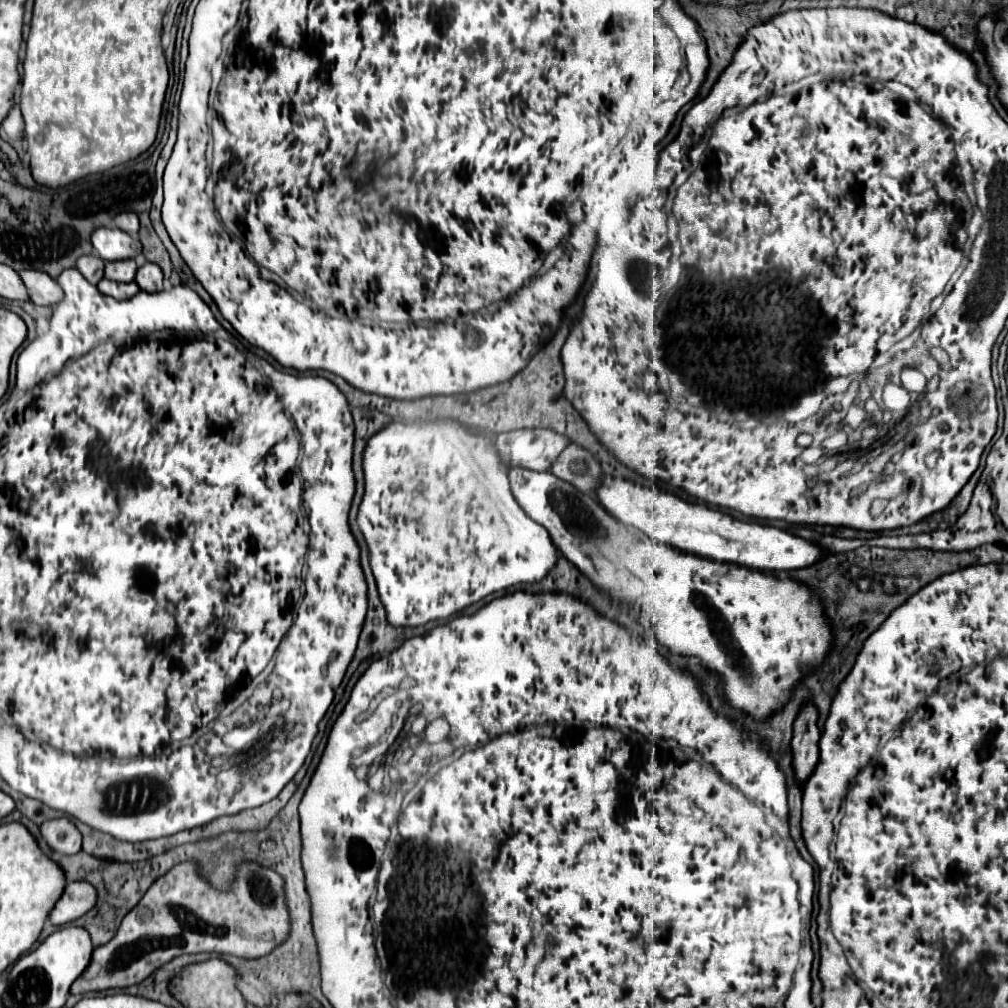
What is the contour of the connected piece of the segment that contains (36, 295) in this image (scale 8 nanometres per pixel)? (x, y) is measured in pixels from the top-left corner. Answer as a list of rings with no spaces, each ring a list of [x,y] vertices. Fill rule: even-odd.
[[[17,271],[27,289],[29,301],[35,305],[55,305],[63,299],[63,291],[49,275],[43,271]]]

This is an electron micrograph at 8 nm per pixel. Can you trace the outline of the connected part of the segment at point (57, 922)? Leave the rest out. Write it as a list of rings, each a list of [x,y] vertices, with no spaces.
[[[77,881],[69,883],[49,913],[49,923],[55,927],[73,923],[81,915],[85,915],[97,901],[97,893],[89,883]]]

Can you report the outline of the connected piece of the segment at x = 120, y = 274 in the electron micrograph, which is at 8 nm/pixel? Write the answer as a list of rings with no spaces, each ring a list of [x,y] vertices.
[[[125,259],[125,261],[109,261],[105,263],[105,277],[111,281],[121,281],[121,283],[129,283],[135,279],[135,271],[137,265],[133,259]]]

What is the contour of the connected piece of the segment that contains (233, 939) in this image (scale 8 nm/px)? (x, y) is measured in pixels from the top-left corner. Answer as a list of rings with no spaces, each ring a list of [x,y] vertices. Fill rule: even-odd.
[[[179,863],[167,875],[157,879],[147,895],[125,915],[117,935],[111,943],[101,945],[93,955],[87,971],[71,985],[71,993],[87,993],[87,991],[105,991],[105,989],[123,989],[147,979],[157,967],[169,963],[173,957],[183,953],[229,953],[237,957],[263,957],[275,945],[287,939],[289,923],[285,911],[285,895],[283,895],[283,879],[257,863],[243,863],[239,877],[235,881],[233,891],[221,893],[213,889],[199,873],[195,863]]]

